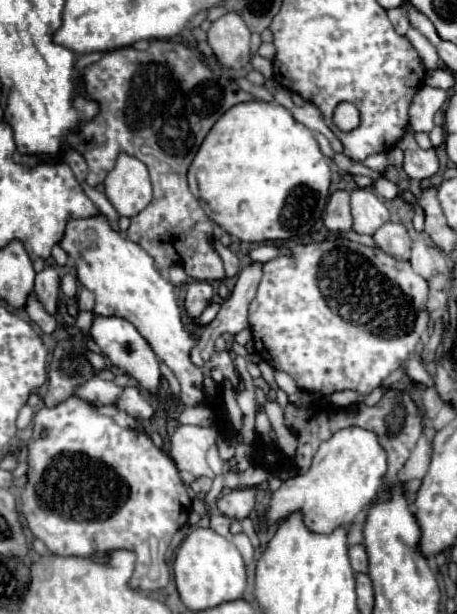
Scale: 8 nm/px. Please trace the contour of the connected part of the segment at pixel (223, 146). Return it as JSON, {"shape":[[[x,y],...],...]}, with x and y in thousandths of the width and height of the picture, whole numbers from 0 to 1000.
{"shape":[[[571,163],[519,169],[475,195],[422,257],[418,283],[427,287],[427,300],[418,303],[427,303],[449,349],[532,394],[632,391],[676,381],[707,349],[724,296],[720,261],[702,251],[689,218],[667,202],[650,199],[628,176]]]}

